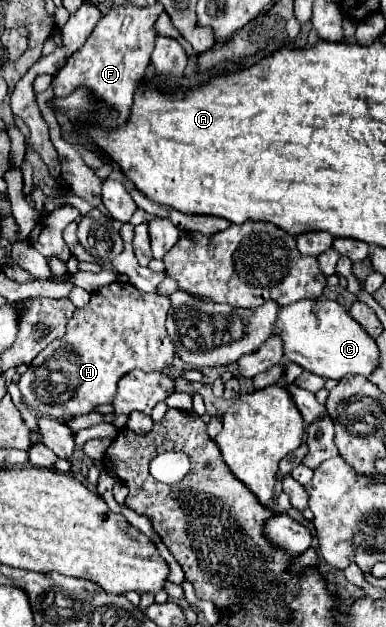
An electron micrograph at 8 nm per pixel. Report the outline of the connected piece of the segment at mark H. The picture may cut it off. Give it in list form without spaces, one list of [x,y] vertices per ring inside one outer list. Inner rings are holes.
[[[114,282],[92,294],[86,308],[78,308],[66,326],[66,336],[48,344],[30,364],[30,368],[20,376],[20,392],[28,408],[34,412],[44,412],[46,416],[58,416],[60,422],[68,422],[78,414],[90,414],[100,404],[114,400],[118,390],[118,380],[130,370],[164,370],[172,366],[176,358],[176,346],[166,332],[166,314],[170,310],[170,300],[162,294],[144,294],[128,282]]]

